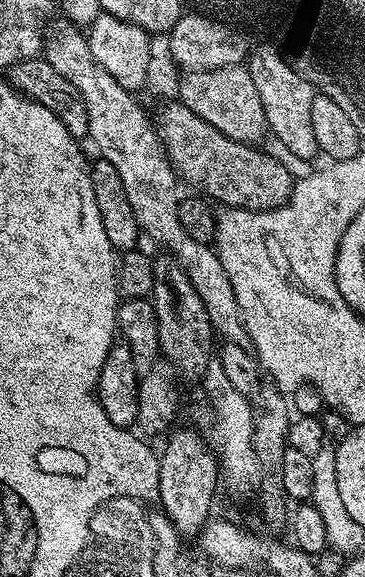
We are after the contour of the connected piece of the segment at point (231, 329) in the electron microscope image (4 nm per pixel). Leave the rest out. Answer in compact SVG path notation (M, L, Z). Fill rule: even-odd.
M66 24L61 26L53 35L46 37L43 42L43 56L66 78L75 84L79 96L83 96L83 104L87 104L87 120L89 121L89 138L97 145L97 154L106 158L119 172L123 179L123 189L127 191L127 201L131 204L131 212L135 212L135 220L141 225L144 237L166 246L168 257L174 258L187 272L187 278L191 284L195 284L195 292L199 292L199 298L203 300L203 306L207 308L207 316L211 320L214 331L226 342L249 342L249 333L245 327L245 318L241 315L239 300L235 300L235 288L231 288L231 280L227 280L227 272L219 260L216 249L210 243L194 240L187 236L183 224L179 224L179 204L182 195L177 194L177 182L179 175L170 162L161 139L157 133L154 119L145 115L145 110L133 99L134 95L123 84L119 84L108 74L91 56L88 37L76 25Z

